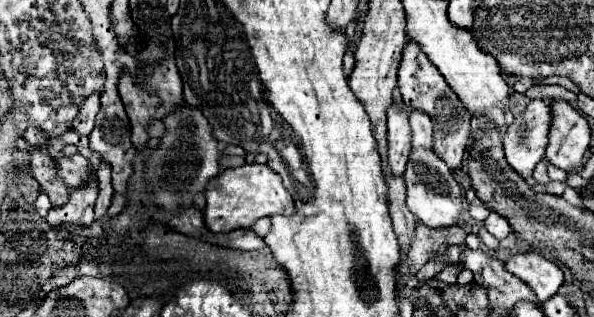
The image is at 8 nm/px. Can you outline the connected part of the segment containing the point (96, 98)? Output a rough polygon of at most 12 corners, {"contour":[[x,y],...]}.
{"contour":[[92,94],[74,118],[72,130],[90,136],[100,110],[100,94]]}

